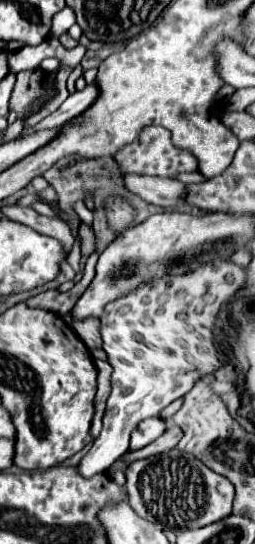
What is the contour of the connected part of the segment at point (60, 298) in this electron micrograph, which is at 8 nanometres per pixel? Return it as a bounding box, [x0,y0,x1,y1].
[26,251,99,315]

